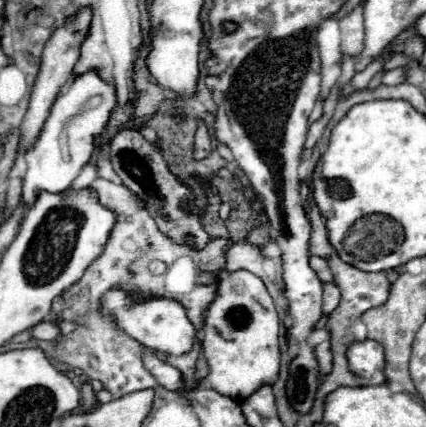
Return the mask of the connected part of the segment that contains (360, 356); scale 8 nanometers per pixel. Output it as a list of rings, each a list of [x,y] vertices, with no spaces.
[[[361,340],[347,346],[347,362],[355,376],[371,378],[373,372],[385,368],[383,346],[375,340]]]

